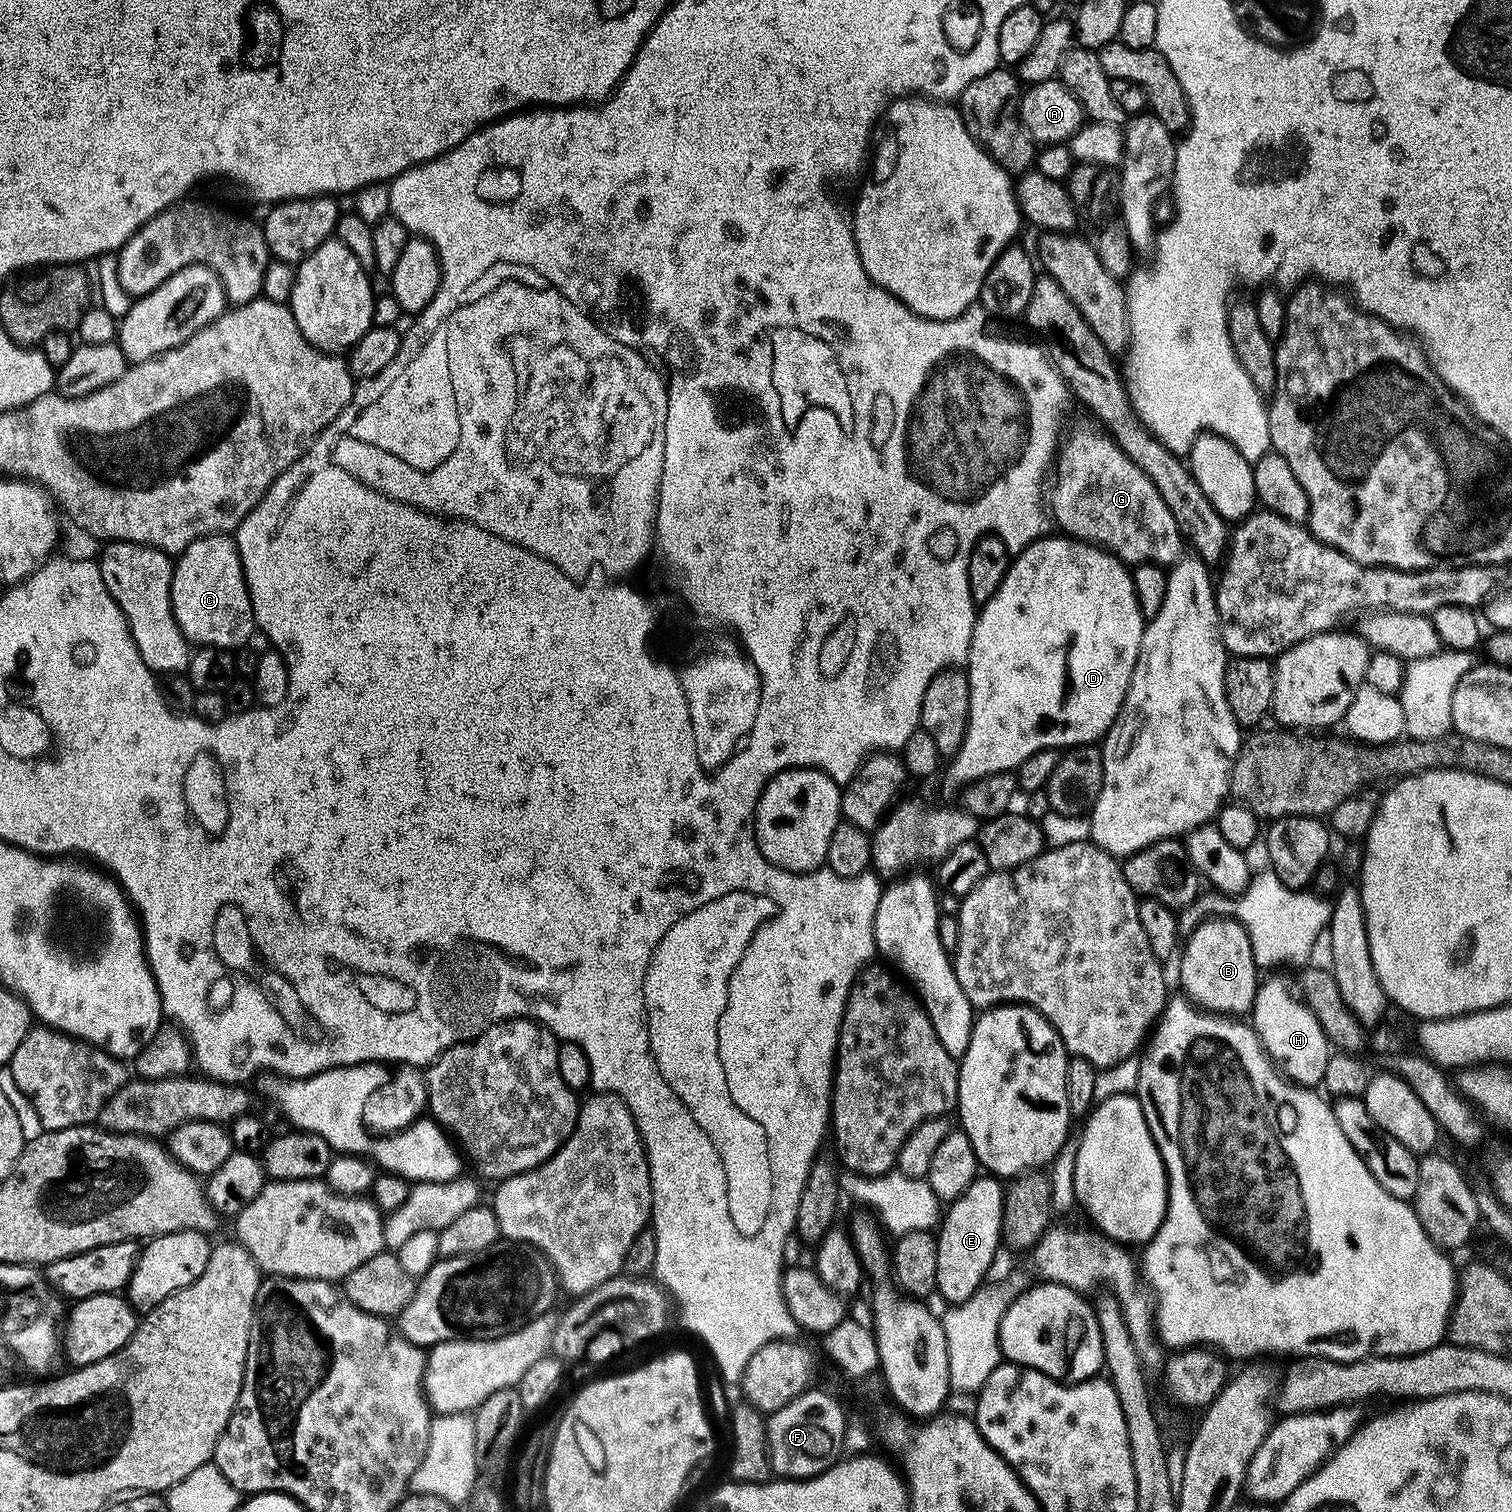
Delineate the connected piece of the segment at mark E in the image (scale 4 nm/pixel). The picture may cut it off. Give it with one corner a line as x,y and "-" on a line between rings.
991,1174
977,1175
976,1181
960,1195
957,1200
951,1201
943,1213
938,1224
938,1278
936,1279
936,1292
945,1300
945,1305
961,1304
985,1283
988,1271
992,1268
992,1259
996,1256
996,1247
1001,1247
1002,1237
1002,1210
1004,1209
1005,1185

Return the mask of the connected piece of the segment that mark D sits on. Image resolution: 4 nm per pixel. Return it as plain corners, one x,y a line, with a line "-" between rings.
1052,534
1028,545
1009,563
1006,578
1002,578
1002,586
998,586
998,594
994,594
994,598
990,598
990,602
986,602
979,609
966,661
970,682
968,729
962,746
956,751
956,755
947,761
943,769
945,786
963,790
972,781
981,780
995,772
1012,772
1019,768
1022,762
1026,762
1030,754
1038,754
1038,750
1047,748
1067,750
1081,744
1095,745
1108,733
1109,726
1116,720
1122,702
1126,698
1126,690
1134,674
1134,662
1138,658
1145,623
1146,617
1140,613
1140,604
1134,594
1131,571
1117,556
1097,545
1086,544
1082,540
1069,538
1063,534

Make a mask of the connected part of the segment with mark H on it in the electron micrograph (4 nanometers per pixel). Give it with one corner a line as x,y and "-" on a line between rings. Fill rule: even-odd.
1268,980
1265,984
1263,981
1256,989
1250,1024
1256,1029
1264,1053
1277,1069
1293,1084
1315,1089
1323,1085
1326,1074
1326,1062
1330,1055
1328,1035
1303,999
1293,989
1292,992
1280,980

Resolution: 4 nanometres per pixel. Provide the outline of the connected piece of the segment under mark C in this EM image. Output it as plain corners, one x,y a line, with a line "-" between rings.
228,534
203,536
175,557
172,609
184,637
193,645
239,650
257,631
248,587
235,539

